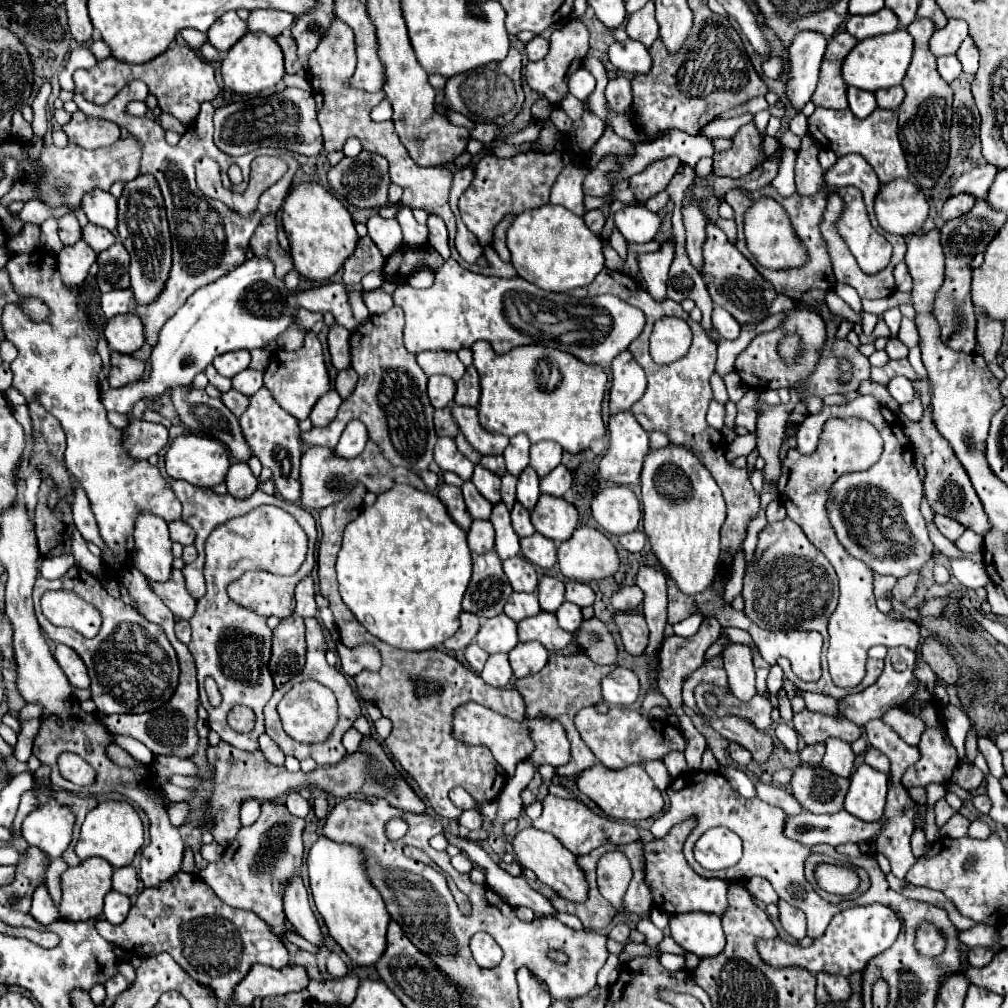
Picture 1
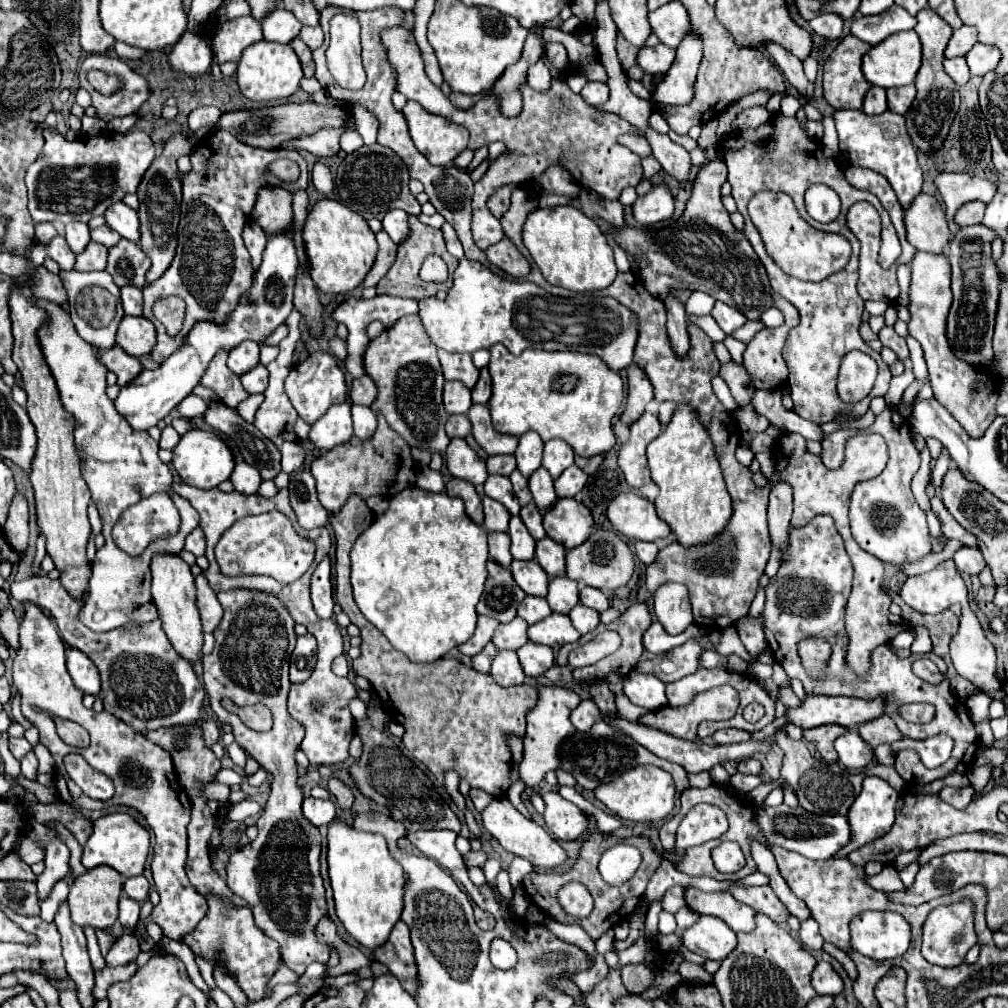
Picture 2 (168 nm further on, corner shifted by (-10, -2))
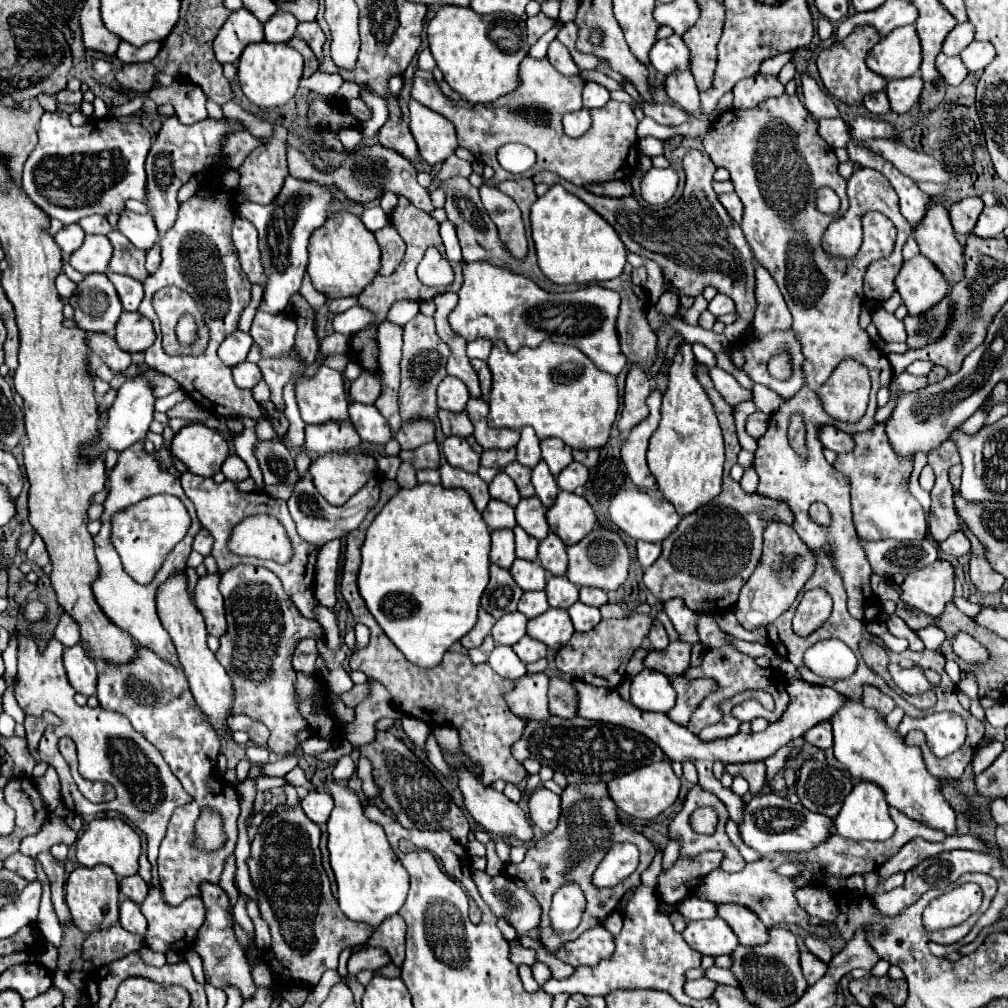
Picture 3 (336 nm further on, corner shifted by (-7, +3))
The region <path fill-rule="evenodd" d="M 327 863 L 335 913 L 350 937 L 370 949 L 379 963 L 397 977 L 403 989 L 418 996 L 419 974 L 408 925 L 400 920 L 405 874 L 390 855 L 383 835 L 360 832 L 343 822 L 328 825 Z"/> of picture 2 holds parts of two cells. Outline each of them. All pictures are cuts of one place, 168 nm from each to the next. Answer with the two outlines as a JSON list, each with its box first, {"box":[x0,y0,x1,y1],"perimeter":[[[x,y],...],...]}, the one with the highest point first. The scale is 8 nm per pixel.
[{"box":[326,821,406,952],"perimeter":[[[339,821],[328,826],[326,859],[329,864],[328,873],[329,879],[331,879],[331,889],[333,889],[335,913],[337,913],[339,921],[343,924],[350,937],[373,952],[386,943],[393,927],[397,924],[397,921],[400,921],[406,882],[405,874],[401,865],[390,855],[383,835],[356,831],[350,825]]]},{"box":[372,920,419,998],"perimeter":[[[403,920],[397,921],[386,943],[375,949],[372,954],[375,960],[387,967],[388,972],[397,977],[406,993],[417,998],[419,982],[417,961],[409,927]]]}]

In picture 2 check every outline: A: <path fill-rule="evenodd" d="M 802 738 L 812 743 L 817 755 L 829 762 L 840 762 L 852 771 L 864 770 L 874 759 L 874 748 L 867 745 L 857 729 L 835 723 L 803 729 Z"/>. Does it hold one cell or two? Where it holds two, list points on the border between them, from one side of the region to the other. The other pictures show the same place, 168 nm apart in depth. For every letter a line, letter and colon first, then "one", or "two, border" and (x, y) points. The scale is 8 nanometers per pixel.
A: two, border (851, 729), (842, 734), (833, 743), (838, 761)

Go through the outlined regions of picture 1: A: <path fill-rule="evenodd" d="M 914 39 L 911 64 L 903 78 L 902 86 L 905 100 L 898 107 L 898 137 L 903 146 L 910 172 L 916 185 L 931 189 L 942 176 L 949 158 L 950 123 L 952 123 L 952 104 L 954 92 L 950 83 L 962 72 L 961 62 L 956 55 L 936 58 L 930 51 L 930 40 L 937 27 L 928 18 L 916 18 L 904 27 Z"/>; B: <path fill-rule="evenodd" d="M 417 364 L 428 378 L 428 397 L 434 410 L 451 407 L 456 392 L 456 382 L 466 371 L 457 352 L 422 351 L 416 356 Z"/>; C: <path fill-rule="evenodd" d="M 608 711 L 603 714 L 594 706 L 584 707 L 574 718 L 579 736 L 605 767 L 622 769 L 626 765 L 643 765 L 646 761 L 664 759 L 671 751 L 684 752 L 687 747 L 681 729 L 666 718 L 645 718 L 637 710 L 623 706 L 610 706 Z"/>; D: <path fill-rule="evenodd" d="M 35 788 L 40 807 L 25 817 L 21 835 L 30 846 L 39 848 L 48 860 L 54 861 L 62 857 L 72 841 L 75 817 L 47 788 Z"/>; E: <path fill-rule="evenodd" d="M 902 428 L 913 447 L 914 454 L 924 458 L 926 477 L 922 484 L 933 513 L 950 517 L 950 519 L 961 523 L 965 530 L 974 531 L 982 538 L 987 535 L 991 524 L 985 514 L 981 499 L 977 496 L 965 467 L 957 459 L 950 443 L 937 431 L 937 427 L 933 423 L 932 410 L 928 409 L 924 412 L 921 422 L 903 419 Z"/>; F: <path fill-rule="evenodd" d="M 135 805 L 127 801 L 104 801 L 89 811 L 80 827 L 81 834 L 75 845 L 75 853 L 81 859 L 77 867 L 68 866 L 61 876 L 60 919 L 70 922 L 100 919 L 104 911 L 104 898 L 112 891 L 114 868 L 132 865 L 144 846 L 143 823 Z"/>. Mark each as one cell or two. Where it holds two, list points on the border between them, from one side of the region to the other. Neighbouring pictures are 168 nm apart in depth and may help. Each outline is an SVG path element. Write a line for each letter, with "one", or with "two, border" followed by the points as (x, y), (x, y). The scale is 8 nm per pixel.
A: two, border (936, 58), (937, 72), (949, 84)
B: two, border (427, 377), (432, 374), (446, 374), (455, 382)
C: one
D: one
E: one
F: two, border (81, 861), (90, 856), (99, 856), (113, 868)

